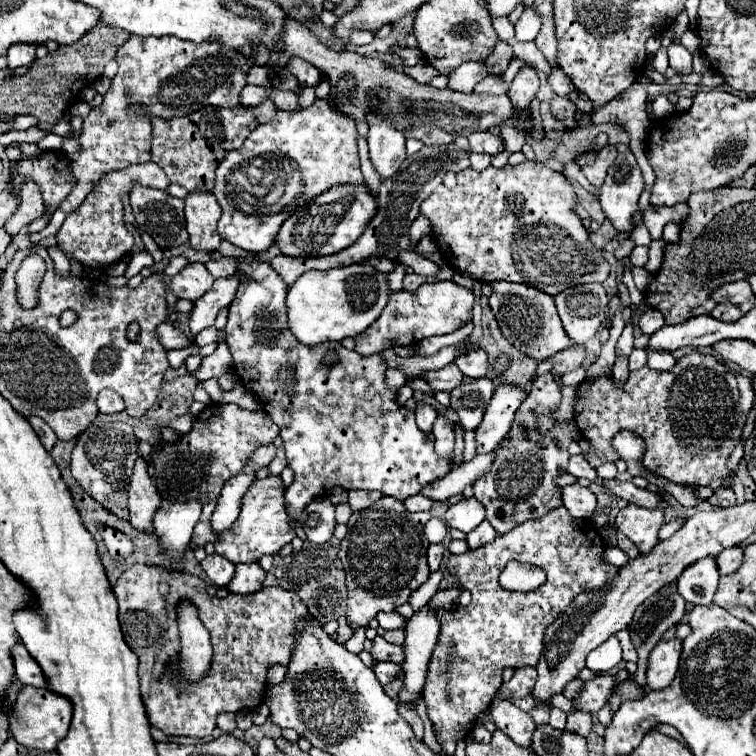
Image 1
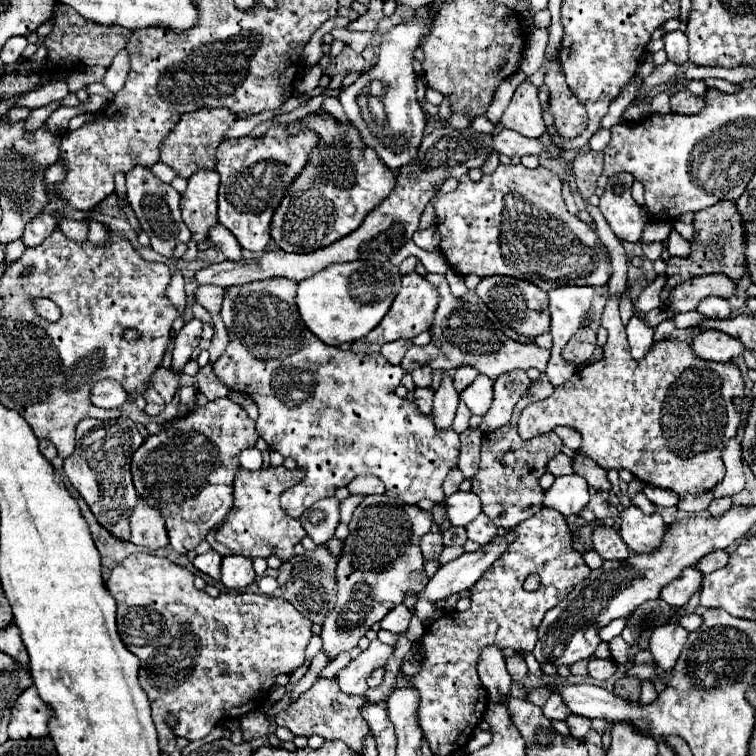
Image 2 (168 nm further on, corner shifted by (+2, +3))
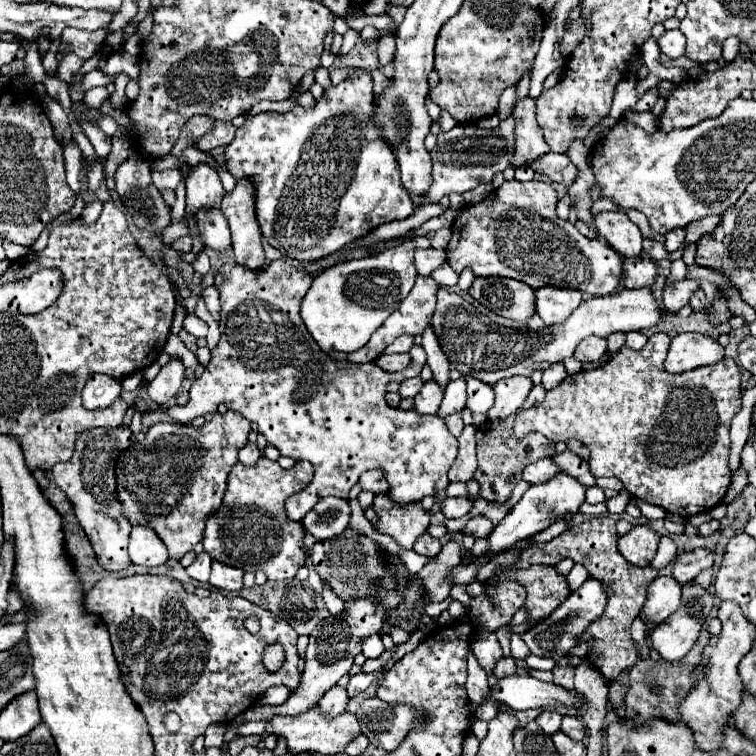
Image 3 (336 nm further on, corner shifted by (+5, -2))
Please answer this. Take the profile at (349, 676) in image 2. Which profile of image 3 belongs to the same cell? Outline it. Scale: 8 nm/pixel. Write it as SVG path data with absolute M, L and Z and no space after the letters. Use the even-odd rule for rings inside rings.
M333 687L333 689L329 689L329 691L321 697L317 709L319 709L319 713L323 713L323 715L337 717L337 715L341 715L341 713L345 711L347 701L349 701L347 691L345 691L343 687Z

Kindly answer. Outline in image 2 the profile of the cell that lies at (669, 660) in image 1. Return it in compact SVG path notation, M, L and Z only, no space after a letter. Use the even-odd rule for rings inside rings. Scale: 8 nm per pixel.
M666 624L662 628L656 628L650 638L650 652L654 656L656 668L668 672L674 668L682 646L688 638L688 632L678 624Z

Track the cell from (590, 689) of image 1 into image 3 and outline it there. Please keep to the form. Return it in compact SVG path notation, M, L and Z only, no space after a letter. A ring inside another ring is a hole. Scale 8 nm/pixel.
M543 711L535 721L537 721L537 725L539 725L545 733L553 735L553 733L557 733L557 731L559 731L561 719L563 719L563 717L561 717L557 711Z

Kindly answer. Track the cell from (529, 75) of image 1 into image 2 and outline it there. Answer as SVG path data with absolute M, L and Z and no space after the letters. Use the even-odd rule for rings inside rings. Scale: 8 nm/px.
M524 80L516 88L510 106L500 118L500 124L502 128L516 130L518 134L528 138L538 138L546 130L538 102L538 88L530 80Z

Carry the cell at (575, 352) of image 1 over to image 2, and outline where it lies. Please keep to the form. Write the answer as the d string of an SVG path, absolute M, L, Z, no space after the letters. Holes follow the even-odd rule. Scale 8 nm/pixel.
M580 328L562 350L562 358L570 364L584 364L596 348L596 332L590 328Z

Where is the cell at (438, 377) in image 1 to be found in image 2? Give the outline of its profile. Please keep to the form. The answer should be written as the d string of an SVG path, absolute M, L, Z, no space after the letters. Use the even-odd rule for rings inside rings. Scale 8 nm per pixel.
M426 366L416 368L416 370L412 372L412 378L414 378L414 384L416 384L418 388L428 388L428 386L432 384L432 368L426 368Z

